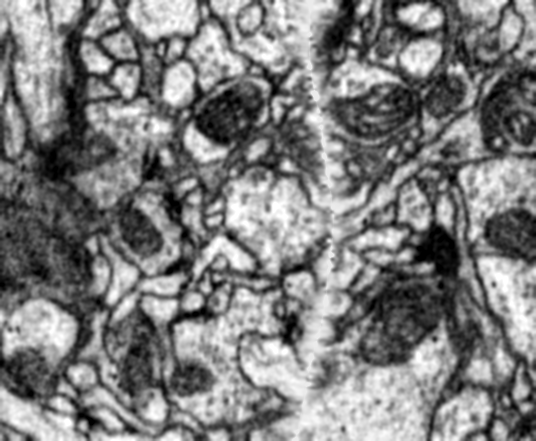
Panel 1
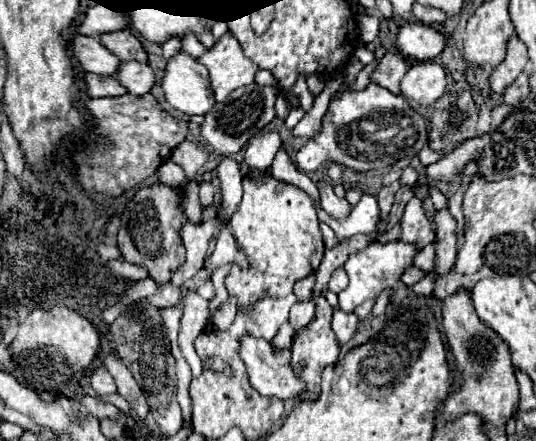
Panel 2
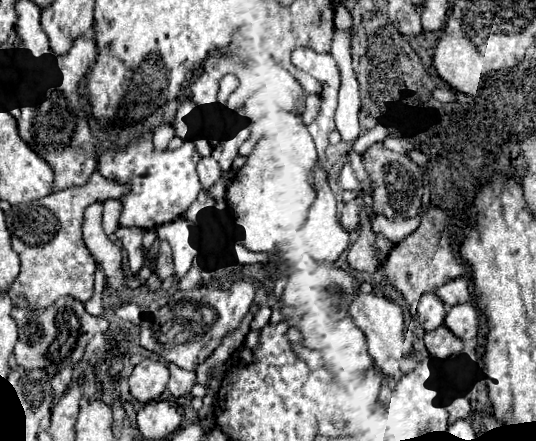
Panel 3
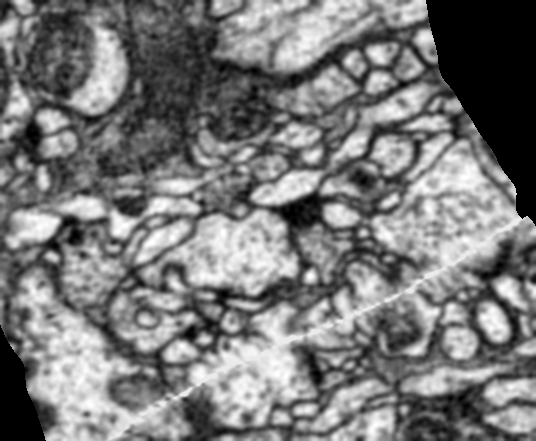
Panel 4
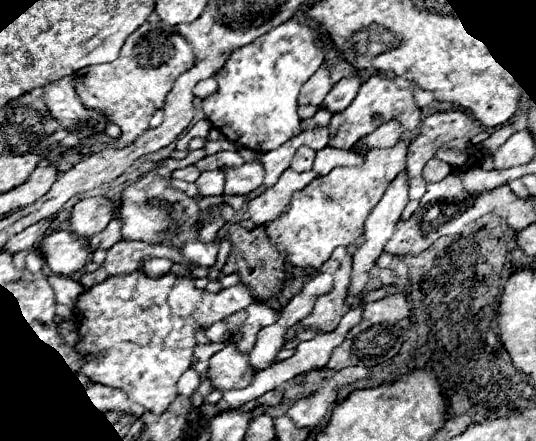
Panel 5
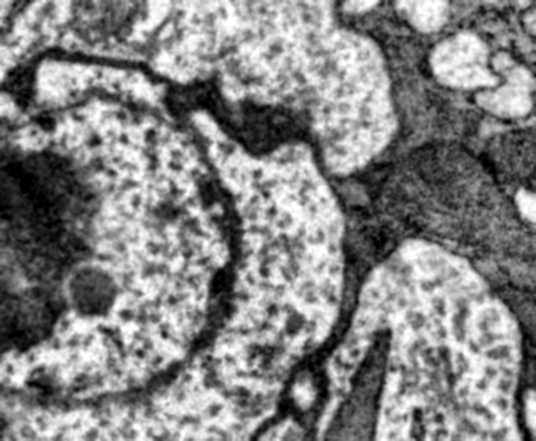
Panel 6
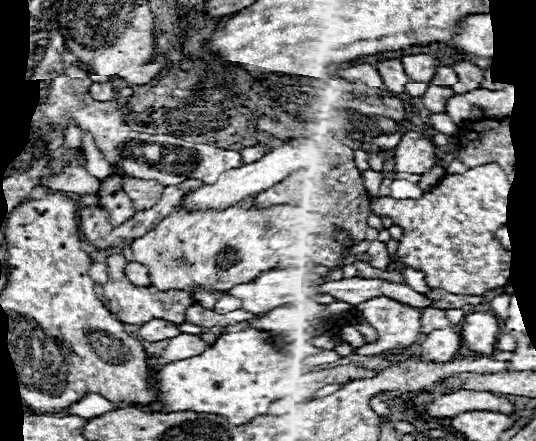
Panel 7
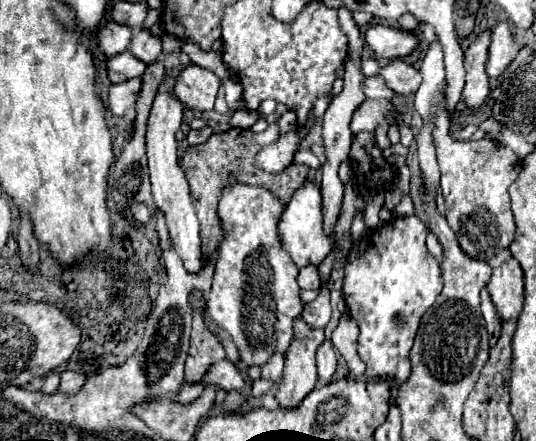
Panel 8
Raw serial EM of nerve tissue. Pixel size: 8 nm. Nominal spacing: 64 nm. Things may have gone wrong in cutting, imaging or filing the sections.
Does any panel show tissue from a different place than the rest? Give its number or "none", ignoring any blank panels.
6

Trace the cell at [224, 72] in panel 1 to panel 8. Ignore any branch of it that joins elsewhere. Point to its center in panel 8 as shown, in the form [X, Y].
[197, 87]

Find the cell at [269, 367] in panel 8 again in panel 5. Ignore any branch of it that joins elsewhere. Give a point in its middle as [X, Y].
[388, 133]

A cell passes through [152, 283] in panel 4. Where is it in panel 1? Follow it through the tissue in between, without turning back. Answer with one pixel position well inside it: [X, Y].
[269, 212]

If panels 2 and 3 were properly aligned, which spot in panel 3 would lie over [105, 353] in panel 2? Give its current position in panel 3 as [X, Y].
[435, 55]

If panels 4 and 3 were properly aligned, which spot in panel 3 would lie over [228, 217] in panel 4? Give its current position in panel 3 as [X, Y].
[303, 168]

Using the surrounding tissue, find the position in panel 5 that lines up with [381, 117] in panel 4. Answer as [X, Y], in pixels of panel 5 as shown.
[250, 403]

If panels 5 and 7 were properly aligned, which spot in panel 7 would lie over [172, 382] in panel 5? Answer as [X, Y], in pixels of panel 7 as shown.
[471, 175]

